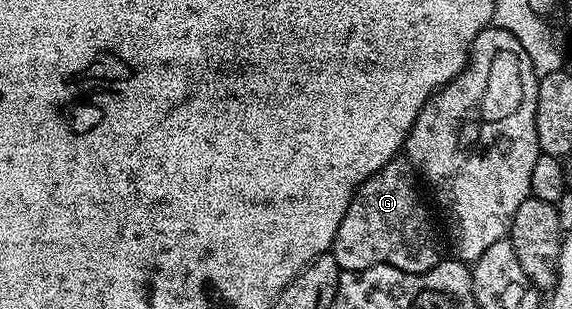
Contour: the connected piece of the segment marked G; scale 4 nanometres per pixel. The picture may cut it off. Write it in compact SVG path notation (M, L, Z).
M403 162L387 164L377 174L373 174L356 190L351 199L349 210L345 210L345 218L341 218L341 226L337 226L337 234L333 245L335 261L345 272L360 272L369 266L388 264L402 272L428 272L441 259L439 244L435 241L435 232L431 229L431 220L427 217L427 208L419 204L419 192L411 181L412 173Z

